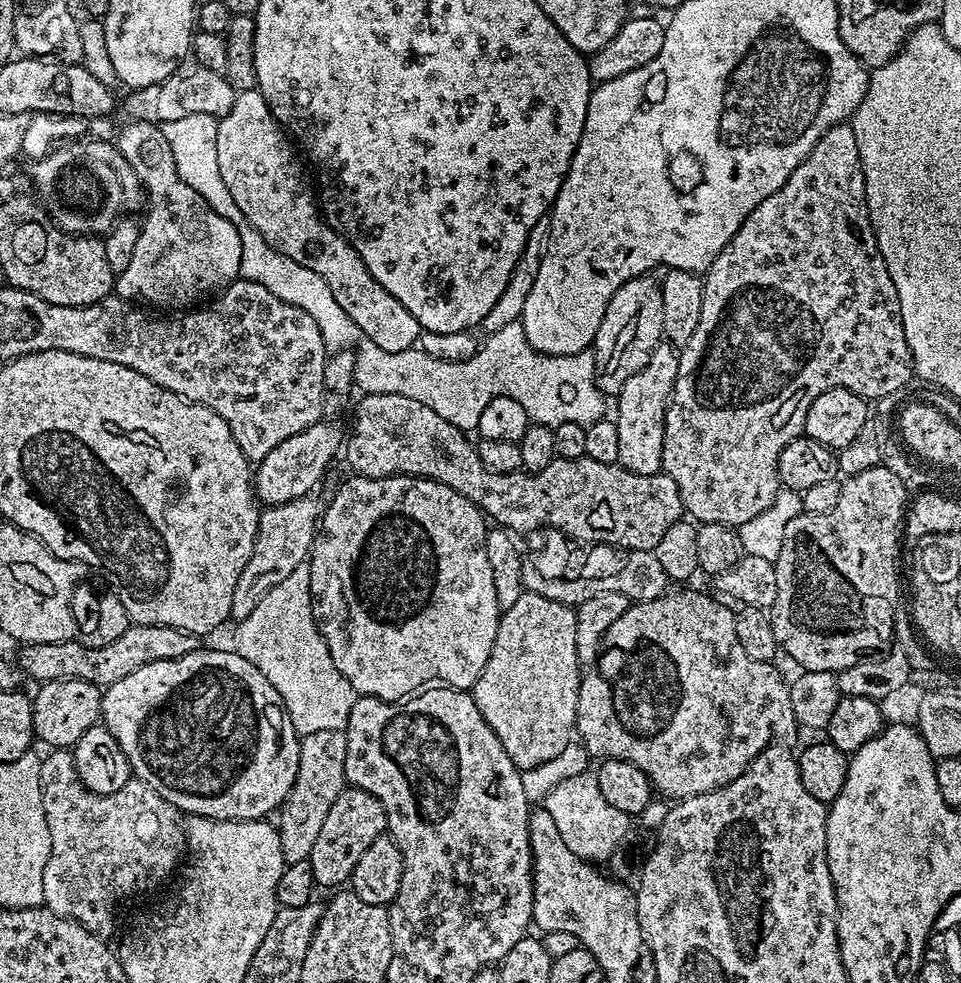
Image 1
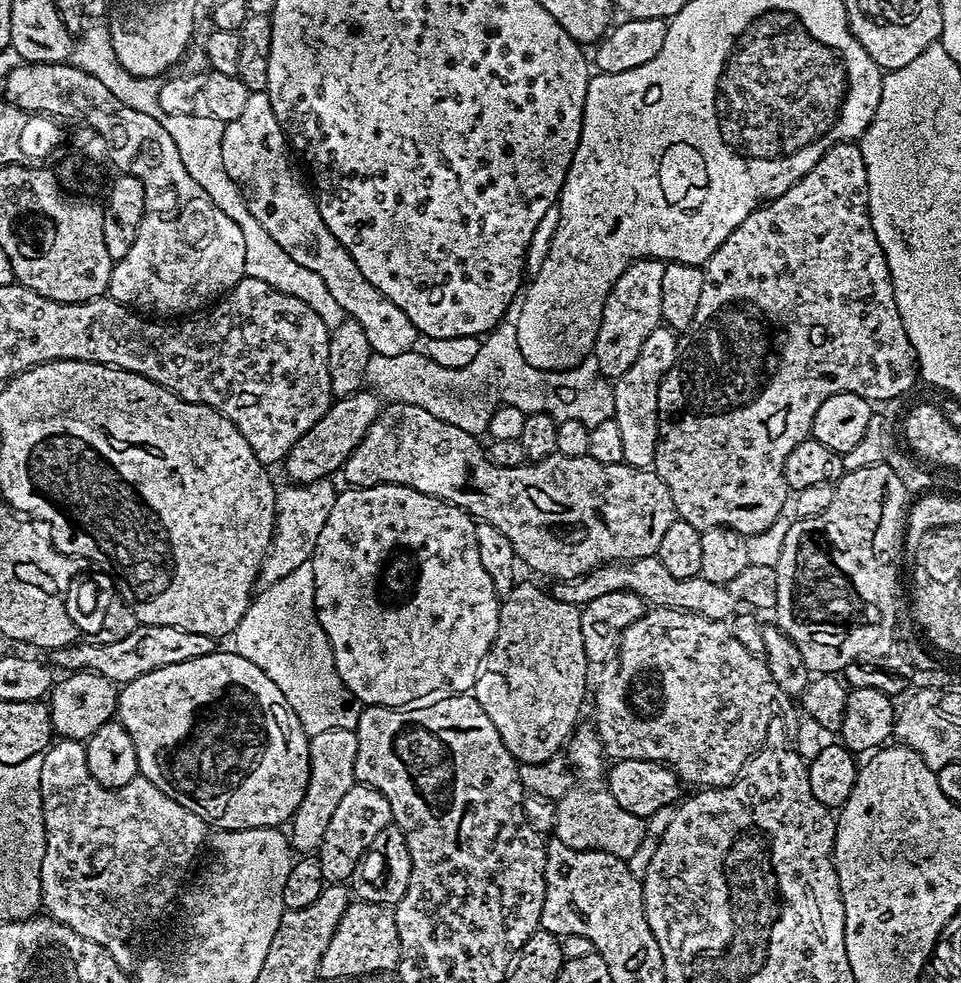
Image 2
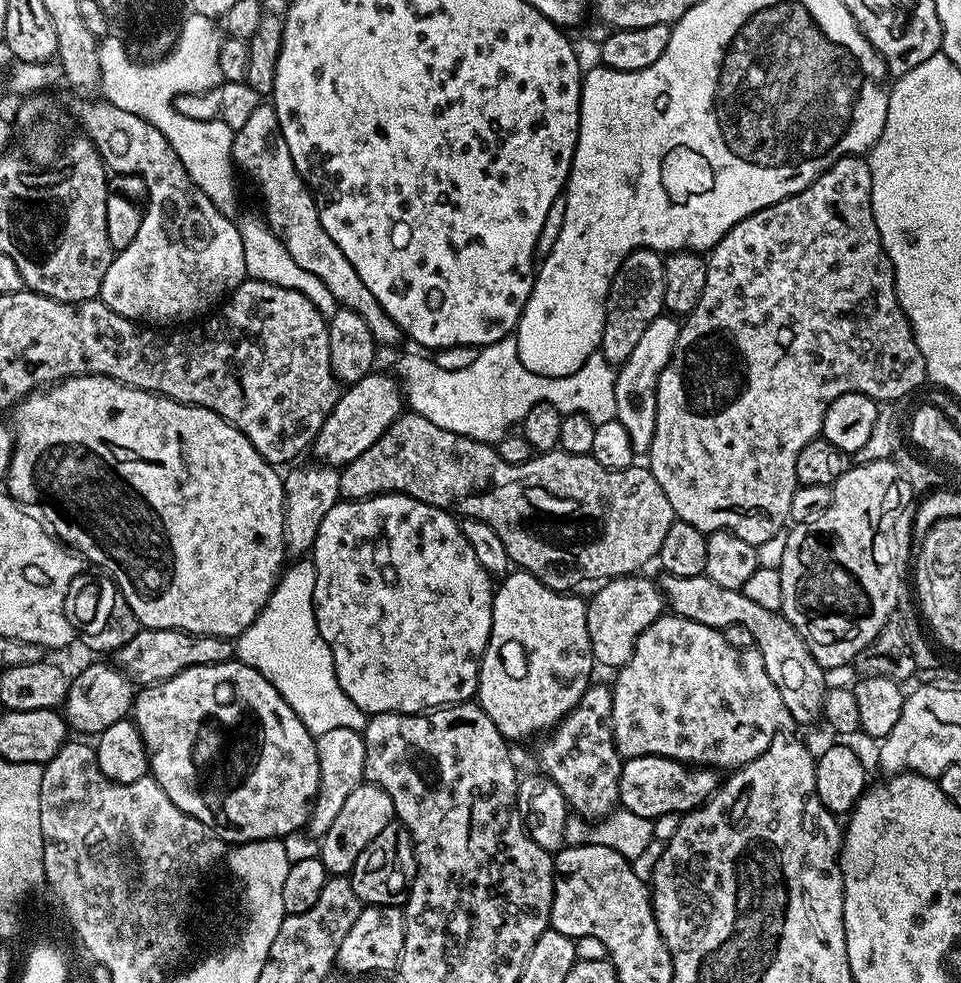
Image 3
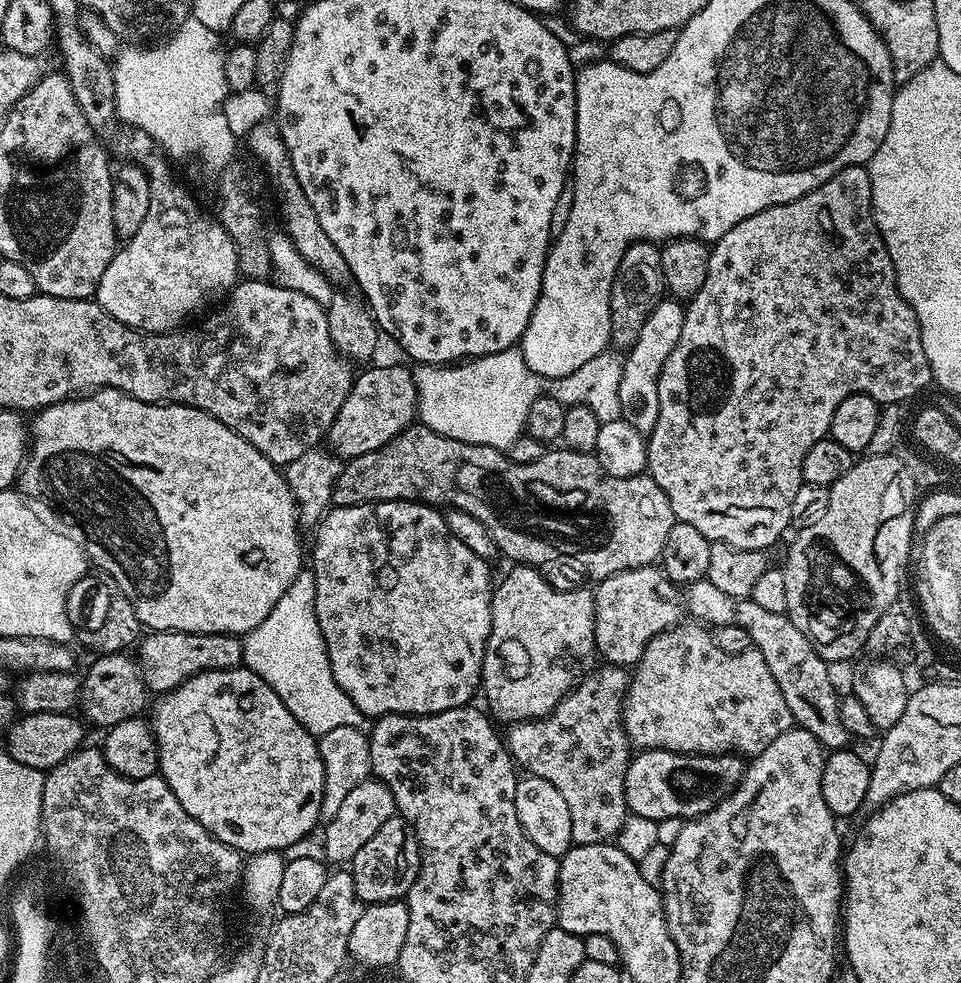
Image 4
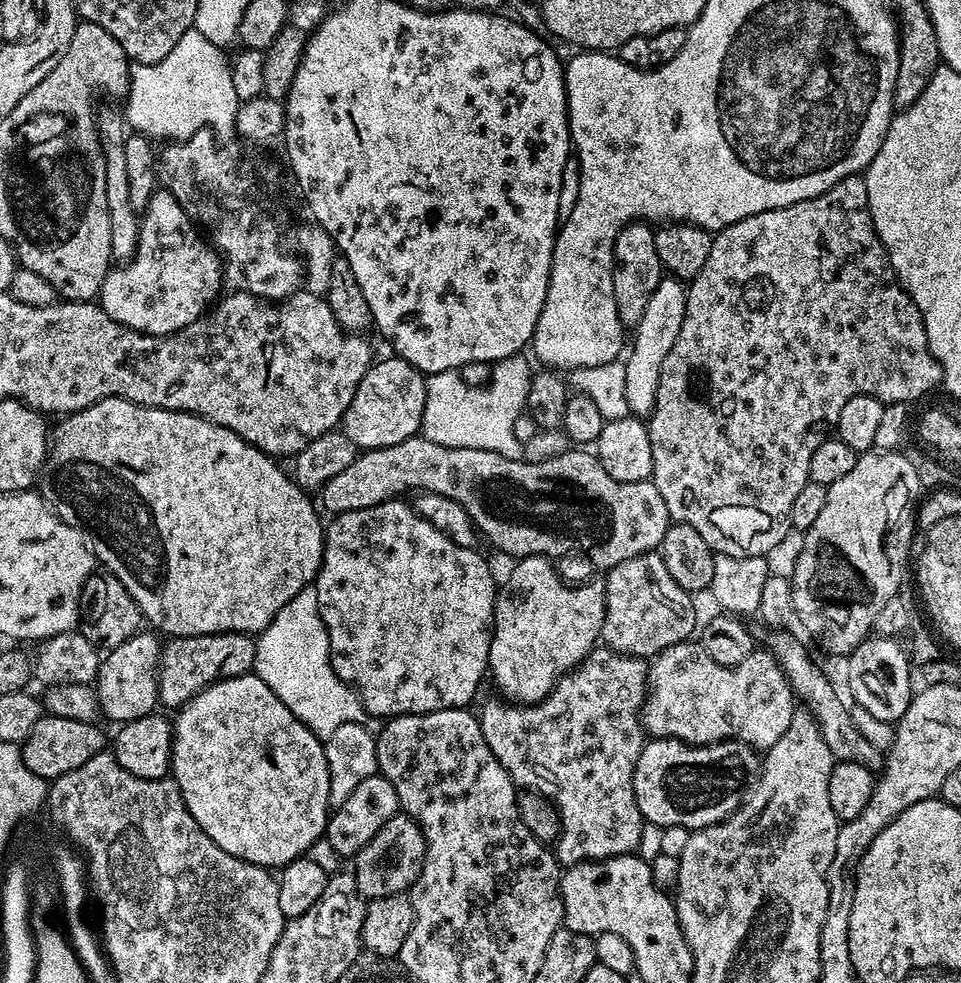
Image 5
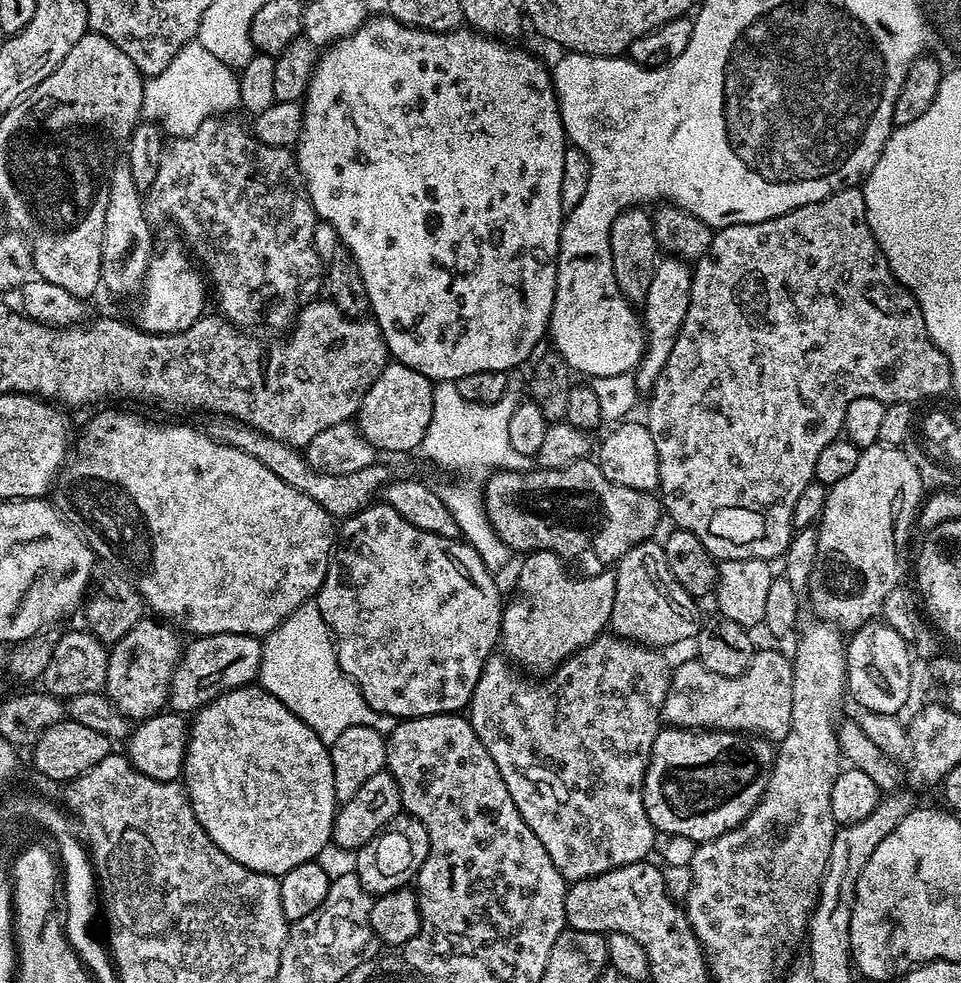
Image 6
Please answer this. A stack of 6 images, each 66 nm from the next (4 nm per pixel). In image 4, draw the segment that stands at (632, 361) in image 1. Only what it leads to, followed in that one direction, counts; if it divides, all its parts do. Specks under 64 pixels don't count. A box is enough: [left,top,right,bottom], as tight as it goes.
[610,240,665,350]

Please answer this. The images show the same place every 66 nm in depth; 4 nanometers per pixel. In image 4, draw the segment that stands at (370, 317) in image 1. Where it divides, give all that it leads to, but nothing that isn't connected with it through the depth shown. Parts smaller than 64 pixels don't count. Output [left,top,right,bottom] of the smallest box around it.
[246,119,350,286]

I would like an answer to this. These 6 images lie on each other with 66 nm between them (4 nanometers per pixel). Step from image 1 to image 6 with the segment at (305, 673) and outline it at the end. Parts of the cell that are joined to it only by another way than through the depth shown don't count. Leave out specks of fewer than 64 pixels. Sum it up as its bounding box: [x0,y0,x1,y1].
[259,602,398,746]

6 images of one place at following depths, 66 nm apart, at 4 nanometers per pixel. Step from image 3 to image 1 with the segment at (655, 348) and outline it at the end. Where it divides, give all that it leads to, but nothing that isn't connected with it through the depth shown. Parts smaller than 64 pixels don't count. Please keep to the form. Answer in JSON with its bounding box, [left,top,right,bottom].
[614,342,680,476]

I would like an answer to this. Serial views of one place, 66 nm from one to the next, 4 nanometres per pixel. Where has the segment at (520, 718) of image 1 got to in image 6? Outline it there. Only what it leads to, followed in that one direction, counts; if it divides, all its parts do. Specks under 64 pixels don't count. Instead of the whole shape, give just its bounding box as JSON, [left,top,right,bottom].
[500,552,615,674]

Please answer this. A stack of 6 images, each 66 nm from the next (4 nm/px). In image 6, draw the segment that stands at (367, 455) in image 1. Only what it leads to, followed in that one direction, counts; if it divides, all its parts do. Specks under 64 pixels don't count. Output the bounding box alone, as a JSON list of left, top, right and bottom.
[206,418,662,562]

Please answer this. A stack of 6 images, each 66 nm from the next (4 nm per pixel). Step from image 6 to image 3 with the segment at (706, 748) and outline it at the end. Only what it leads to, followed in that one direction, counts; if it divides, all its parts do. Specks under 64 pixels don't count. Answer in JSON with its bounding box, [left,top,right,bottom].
[619,756,722,821]

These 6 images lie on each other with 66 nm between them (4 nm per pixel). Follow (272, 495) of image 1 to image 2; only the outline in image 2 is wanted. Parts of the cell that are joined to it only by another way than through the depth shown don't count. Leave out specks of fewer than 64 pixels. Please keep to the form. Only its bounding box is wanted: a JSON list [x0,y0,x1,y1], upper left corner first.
[282,390,382,484]

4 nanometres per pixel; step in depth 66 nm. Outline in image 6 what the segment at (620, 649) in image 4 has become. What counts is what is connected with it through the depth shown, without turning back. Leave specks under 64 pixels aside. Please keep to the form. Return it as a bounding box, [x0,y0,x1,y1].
[610,538,702,650]

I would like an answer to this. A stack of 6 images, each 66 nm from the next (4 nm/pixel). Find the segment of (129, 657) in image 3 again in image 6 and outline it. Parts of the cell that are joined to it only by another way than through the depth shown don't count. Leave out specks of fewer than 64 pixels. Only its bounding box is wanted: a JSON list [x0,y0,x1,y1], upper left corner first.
[170,634,263,714]

